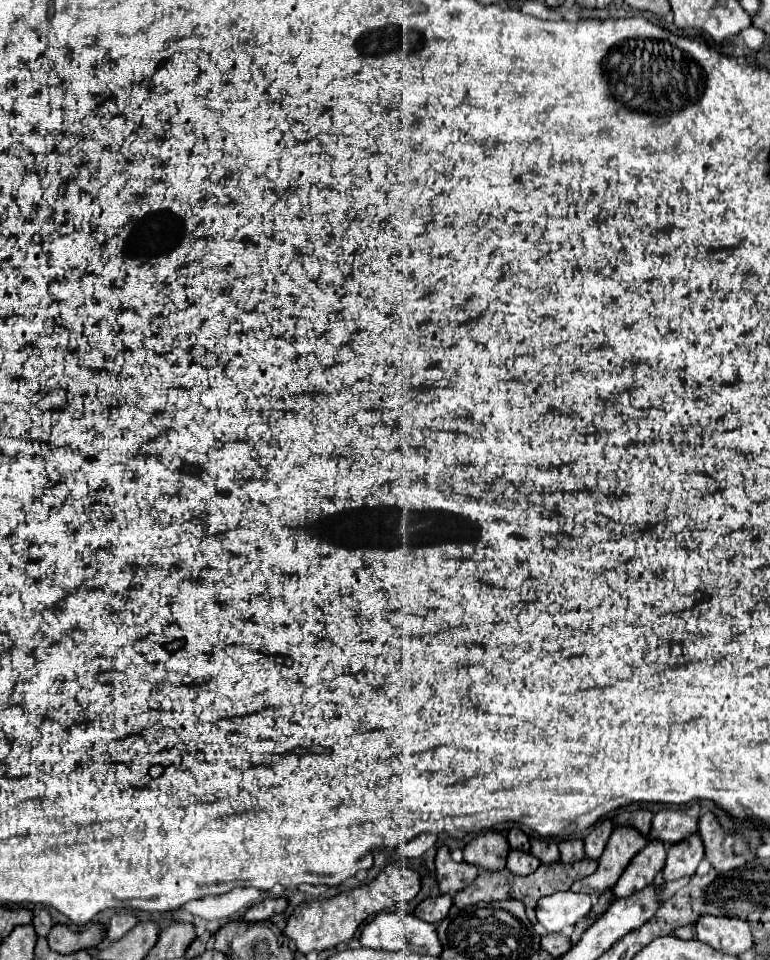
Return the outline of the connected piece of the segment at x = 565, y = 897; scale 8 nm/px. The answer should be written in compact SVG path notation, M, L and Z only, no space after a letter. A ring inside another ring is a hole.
M553 893L541 897L537 903L537 919L549 931L563 931L575 925L581 917L591 911L591 899L585 893Z

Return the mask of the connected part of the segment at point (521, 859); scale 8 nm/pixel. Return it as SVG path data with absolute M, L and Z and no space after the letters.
M513 849L509 853L509 859L507 859L507 867L515 873L515 875L529 875L533 873L537 867L541 865L541 861L531 855L531 853L525 853L525 851L517 851Z

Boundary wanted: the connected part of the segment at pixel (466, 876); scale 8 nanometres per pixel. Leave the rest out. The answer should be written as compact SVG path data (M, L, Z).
M441 845L435 857L435 867L437 867L437 885L441 893L449 893L455 895L457 891L469 887L469 883L473 883L479 875L479 867L471 865L471 863L455 863L451 859L451 851L449 847Z

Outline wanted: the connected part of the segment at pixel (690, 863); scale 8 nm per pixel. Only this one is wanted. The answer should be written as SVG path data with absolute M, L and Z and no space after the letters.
M697 833L689 835L687 839L675 843L667 851L667 863L663 867L663 879L675 881L685 875L693 875L699 861L705 857L705 847Z

